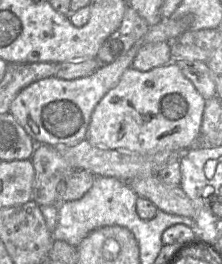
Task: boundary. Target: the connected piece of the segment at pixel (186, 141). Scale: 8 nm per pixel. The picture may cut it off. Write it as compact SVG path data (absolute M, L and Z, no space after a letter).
M175 62L139 71L133 67L122 74L117 85L94 108L85 139L95 146L139 153L186 152L200 134L206 101Z

